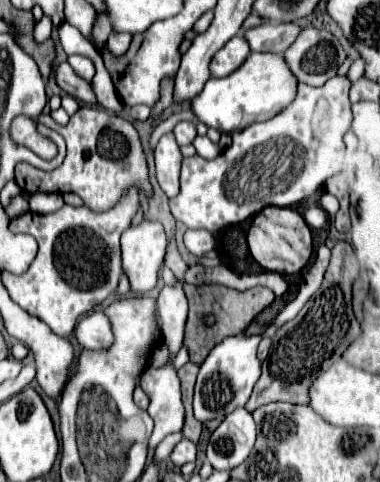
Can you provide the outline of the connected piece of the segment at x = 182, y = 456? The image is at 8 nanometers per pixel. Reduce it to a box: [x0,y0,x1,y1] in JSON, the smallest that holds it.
[170,440,196,466]

